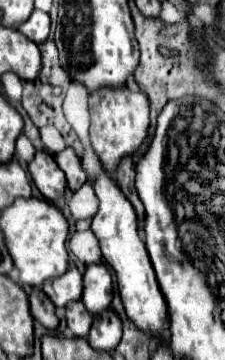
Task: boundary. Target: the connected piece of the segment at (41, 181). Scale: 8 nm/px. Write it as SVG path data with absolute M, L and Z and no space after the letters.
M36 151L34 159L28 163L28 171L34 185L48 201L58 201L64 195L66 177L48 151Z

